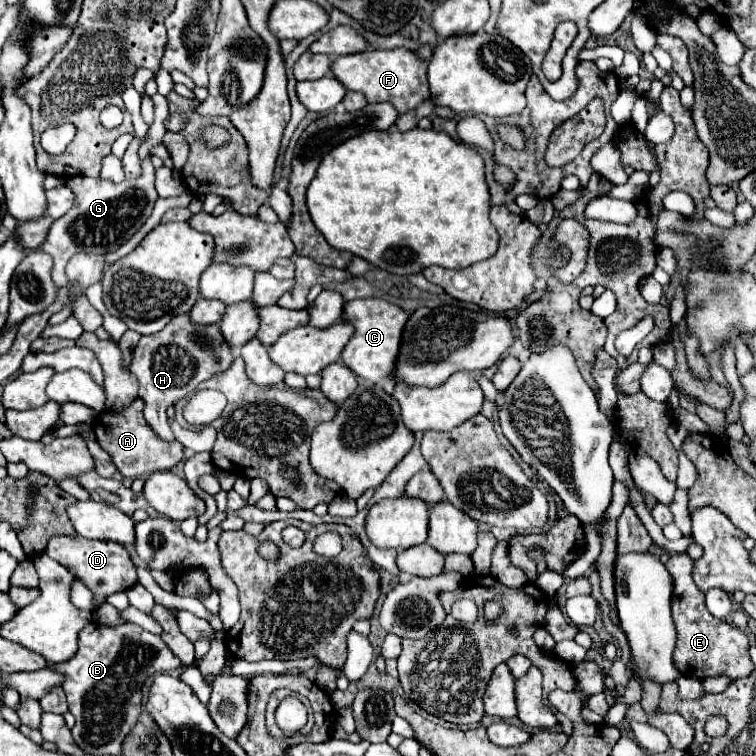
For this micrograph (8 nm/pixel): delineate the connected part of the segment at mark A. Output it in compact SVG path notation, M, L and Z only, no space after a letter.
M136 398L122 412L102 410L92 422L98 444L112 456L116 468L120 470L124 478L144 478L144 474L152 474L158 470L170 470L182 460L182 450L184 450L182 444L178 442L168 444L168 442L158 440L158 436L150 432L150 426L146 424L142 416L142 408L144 408L144 400Z

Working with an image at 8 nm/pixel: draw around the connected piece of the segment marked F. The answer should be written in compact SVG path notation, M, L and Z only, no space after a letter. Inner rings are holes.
M406 48L394 50L364 50L350 56L338 56L330 70L334 78L346 88L354 92L362 92L368 102L390 102L398 112L408 112L418 106L420 100L428 98L428 82L426 82L428 62L422 62L414 52Z

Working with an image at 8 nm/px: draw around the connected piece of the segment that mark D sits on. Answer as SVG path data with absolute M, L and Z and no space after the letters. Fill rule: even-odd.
M72 534L72 536L58 535L50 538L48 546L46 546L46 554L54 560L58 560L62 566L70 568L94 594L94 602L96 606L102 606L106 602L108 596L128 590L138 578L136 578L136 568L126 552L126 548L118 542L110 542L110 540L88 540L80 534Z

